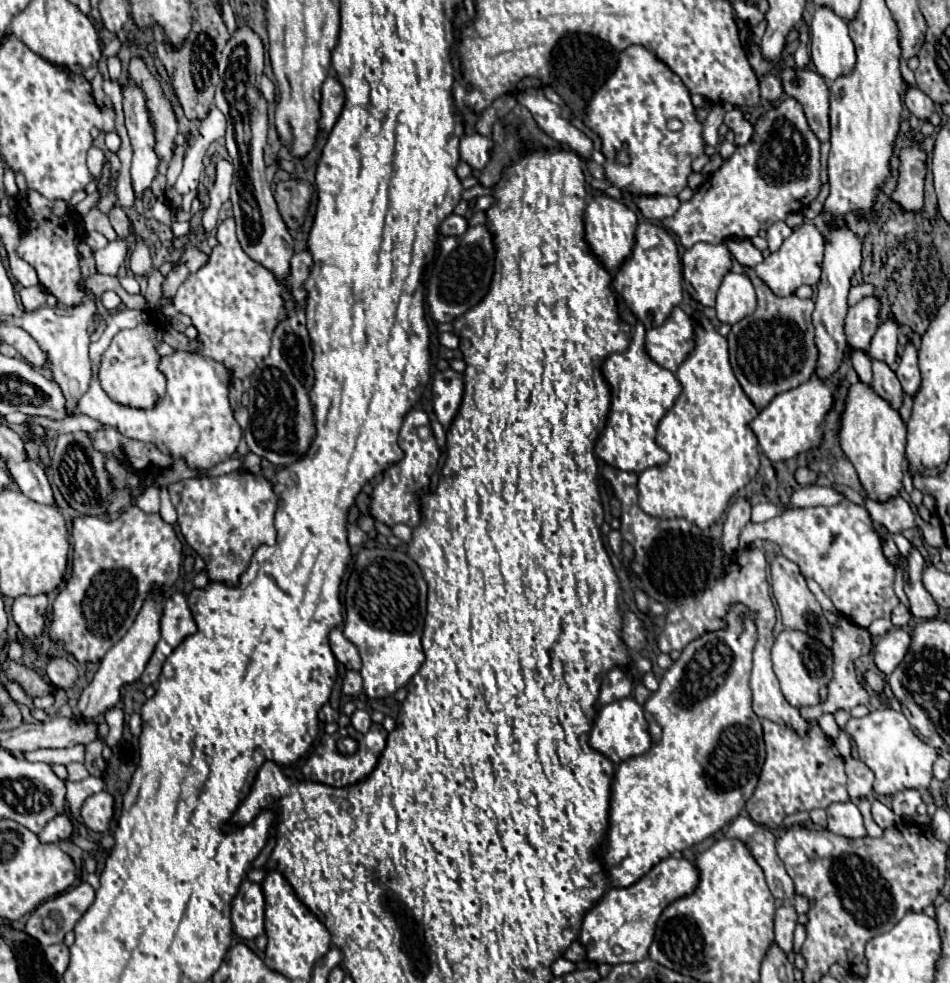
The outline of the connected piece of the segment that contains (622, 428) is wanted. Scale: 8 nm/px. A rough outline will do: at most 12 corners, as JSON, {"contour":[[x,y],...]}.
{"contour":[[630,347],[602,365],[612,401],[594,453],[642,473],[668,461],[658,421],[682,391],[676,375]]}

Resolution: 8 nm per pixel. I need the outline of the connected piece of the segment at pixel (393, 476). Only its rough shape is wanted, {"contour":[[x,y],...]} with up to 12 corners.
{"contour":[[408,411],[404,457],[370,495],[372,517],[416,527],[412,491],[430,485],[440,449],[424,411]]}

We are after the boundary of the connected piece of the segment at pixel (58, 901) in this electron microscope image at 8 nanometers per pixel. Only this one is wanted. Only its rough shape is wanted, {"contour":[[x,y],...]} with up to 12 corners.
{"contour":[[80,883],[42,903],[26,933],[44,947],[62,943],[94,903]]}

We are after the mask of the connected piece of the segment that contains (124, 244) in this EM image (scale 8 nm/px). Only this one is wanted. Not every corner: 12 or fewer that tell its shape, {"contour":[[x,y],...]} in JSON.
{"contour":[[116,237],[96,251],[96,271],[118,275],[130,253],[130,243]]}

